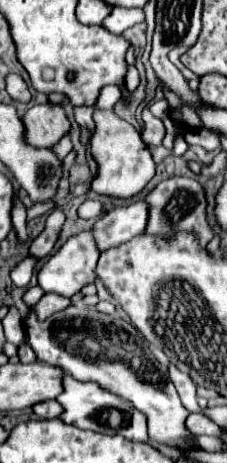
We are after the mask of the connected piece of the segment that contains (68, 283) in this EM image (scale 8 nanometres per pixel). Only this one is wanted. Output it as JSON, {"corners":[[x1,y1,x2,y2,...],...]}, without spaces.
{"corners":[[91,230,79,232,75,236,71,236,41,268,39,272,39,286,45,292,57,292,61,296,73,296,77,294,85,284,95,280,95,266,97,266,97,258,99,258,99,248,95,246,95,238]]}

